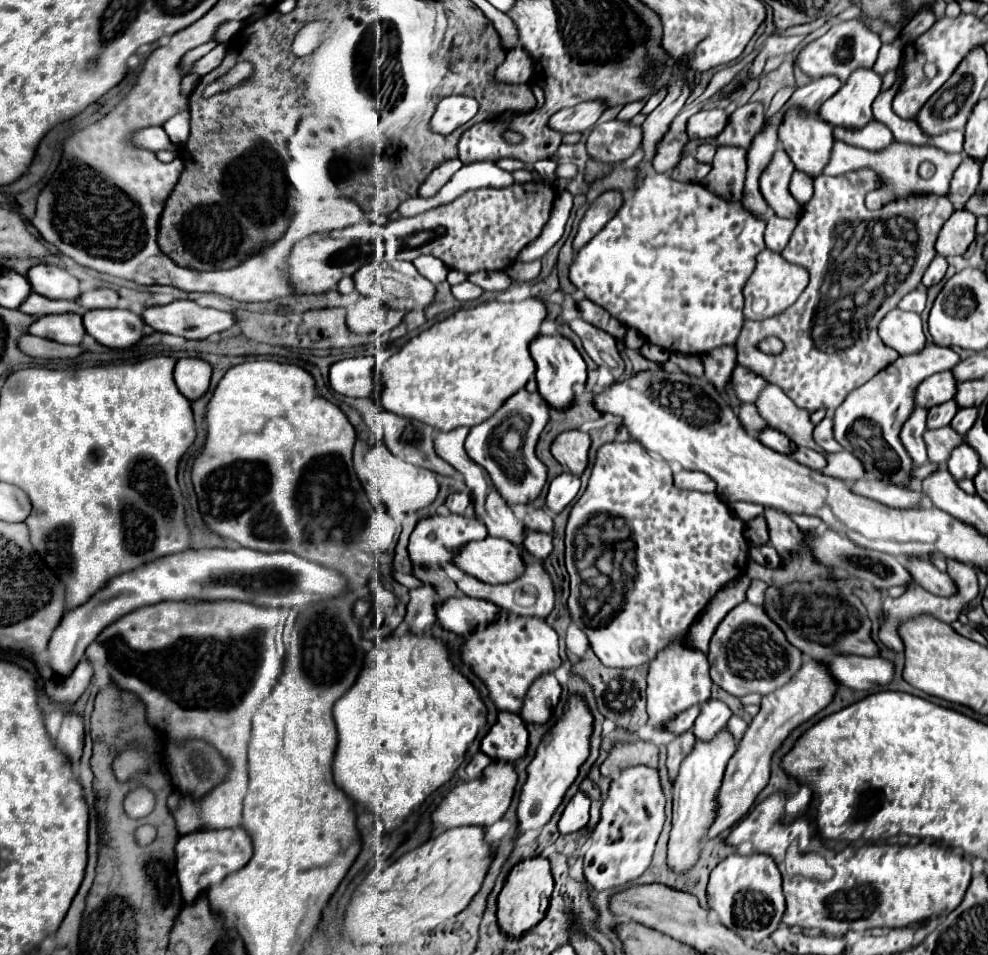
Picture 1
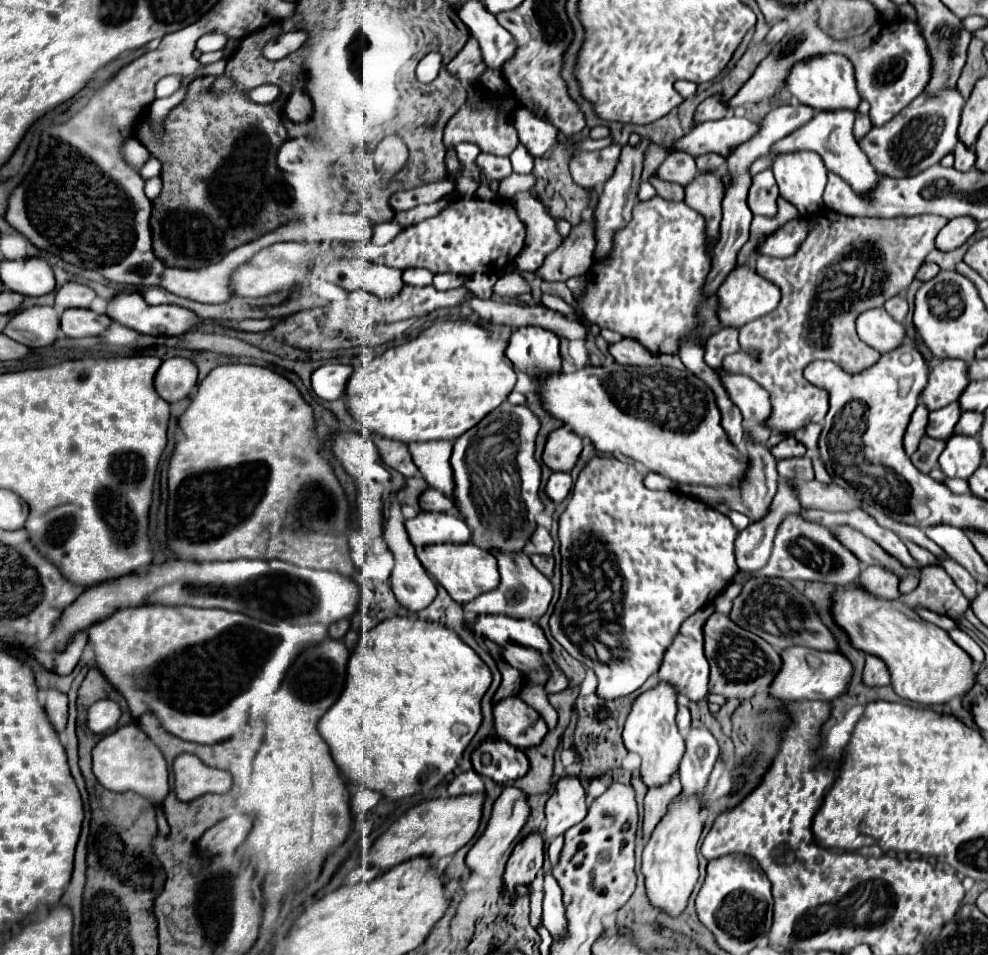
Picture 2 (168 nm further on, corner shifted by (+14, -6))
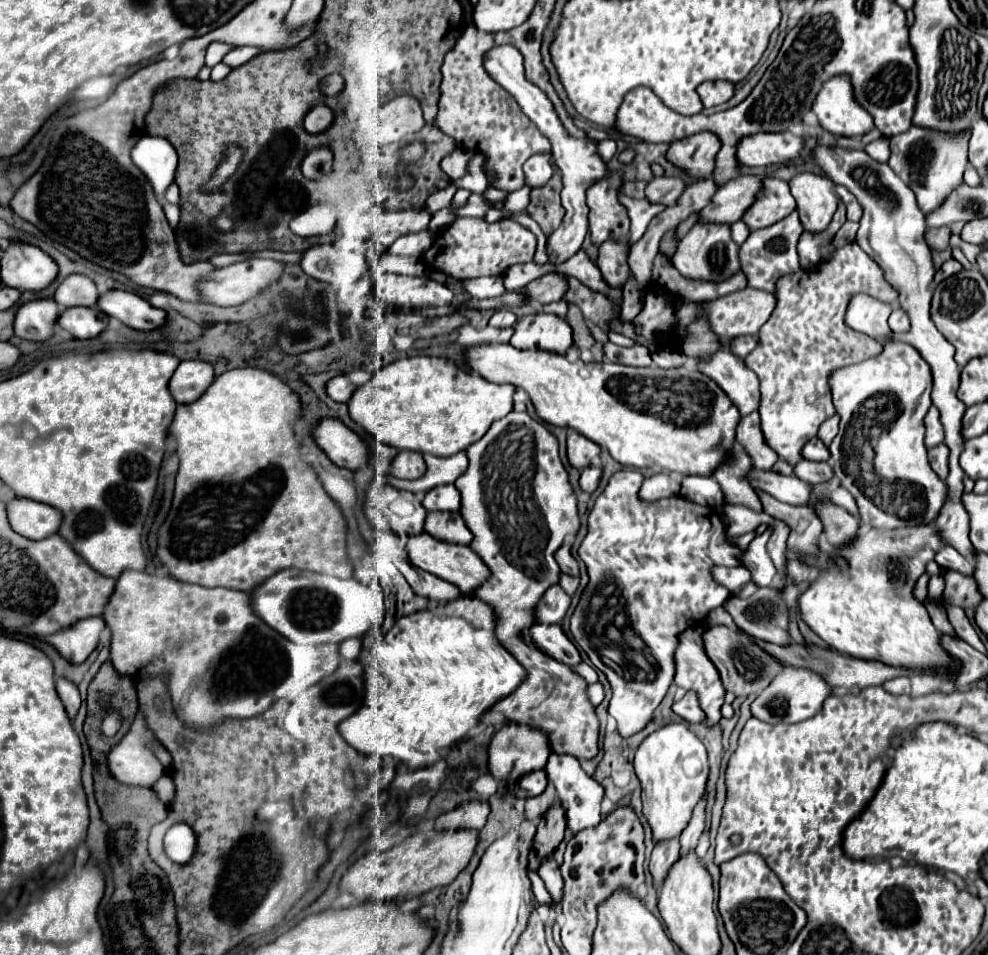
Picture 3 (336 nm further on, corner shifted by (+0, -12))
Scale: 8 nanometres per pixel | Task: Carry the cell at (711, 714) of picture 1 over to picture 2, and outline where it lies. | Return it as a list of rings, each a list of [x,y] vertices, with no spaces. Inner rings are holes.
[[[691,728],[685,736],[685,758],[681,758],[679,776],[685,794],[701,792],[707,786],[713,764],[719,756],[719,744],[711,730]]]

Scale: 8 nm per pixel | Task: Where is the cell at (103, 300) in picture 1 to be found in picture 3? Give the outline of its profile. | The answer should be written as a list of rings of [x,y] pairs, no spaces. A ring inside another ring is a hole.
[[[69,274],[55,290],[55,300],[59,304],[59,310],[71,308],[71,306],[95,306],[99,298],[99,292],[91,278],[85,274]]]

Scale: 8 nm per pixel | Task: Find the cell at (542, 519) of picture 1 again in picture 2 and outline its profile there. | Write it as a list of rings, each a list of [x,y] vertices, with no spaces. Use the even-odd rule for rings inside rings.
[[[537,526],[537,530],[533,532],[533,538],[525,544],[525,554],[531,556],[531,554],[551,554],[551,548],[553,548],[553,540],[549,536],[549,532],[543,528],[543,526]]]

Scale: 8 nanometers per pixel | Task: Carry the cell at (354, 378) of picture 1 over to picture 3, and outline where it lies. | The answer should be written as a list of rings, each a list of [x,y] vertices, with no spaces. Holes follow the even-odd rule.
[[[335,376],[327,382],[327,394],[335,400],[335,402],[349,402],[351,394],[355,392],[355,384],[345,376]]]

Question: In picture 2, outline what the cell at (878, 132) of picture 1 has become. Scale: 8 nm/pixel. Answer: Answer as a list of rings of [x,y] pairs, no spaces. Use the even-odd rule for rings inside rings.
[[[947,86],[937,92],[923,92],[913,100],[897,118],[887,122],[885,126],[873,126],[869,134],[859,140],[861,150],[865,150],[871,166],[879,174],[887,174],[893,178],[913,176],[921,170],[937,164],[945,154],[953,152],[957,144],[957,126],[961,108],[965,98],[957,86]]]

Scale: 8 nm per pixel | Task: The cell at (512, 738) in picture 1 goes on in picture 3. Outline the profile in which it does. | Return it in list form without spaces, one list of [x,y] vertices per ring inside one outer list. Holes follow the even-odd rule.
[[[537,770],[537,772],[531,772],[527,776],[523,776],[513,788],[511,792],[517,796],[517,798],[531,798],[531,796],[539,796],[547,786],[547,774],[543,770]]]

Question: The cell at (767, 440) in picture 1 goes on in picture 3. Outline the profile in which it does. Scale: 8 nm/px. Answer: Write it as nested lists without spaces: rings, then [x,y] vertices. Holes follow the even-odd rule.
[[[815,436],[805,444],[803,458],[805,460],[829,460],[829,448],[823,444],[823,440]]]

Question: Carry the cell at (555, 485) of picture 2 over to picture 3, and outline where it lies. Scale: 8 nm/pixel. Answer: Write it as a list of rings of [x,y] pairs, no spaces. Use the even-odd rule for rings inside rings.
[[[591,464],[589,468],[585,468],[585,472],[581,474],[581,490],[583,492],[595,492],[597,486],[599,486],[599,480],[603,476],[603,468],[601,466],[595,466]]]

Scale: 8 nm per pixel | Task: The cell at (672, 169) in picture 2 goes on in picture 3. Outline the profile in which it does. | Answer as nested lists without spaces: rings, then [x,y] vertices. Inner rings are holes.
[[[663,176],[663,178],[653,178],[647,188],[645,188],[645,194],[647,194],[647,200],[653,202],[653,204],[665,204],[665,206],[673,206],[675,200],[681,196],[683,192],[683,182],[679,178],[669,178],[669,176]]]

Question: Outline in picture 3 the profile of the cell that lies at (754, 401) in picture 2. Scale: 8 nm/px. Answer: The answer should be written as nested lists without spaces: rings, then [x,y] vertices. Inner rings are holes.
[[[721,348],[707,358],[701,358],[697,370],[715,380],[727,392],[741,416],[759,408],[759,380],[739,356],[731,354],[731,350]]]

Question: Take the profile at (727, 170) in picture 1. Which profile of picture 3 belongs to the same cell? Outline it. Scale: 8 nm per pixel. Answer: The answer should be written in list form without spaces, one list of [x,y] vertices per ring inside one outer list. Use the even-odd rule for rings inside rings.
[[[695,224],[689,234],[679,242],[679,248],[673,256],[673,266],[681,276],[691,280],[723,282],[739,270],[739,246],[731,240],[729,226],[721,224]]]

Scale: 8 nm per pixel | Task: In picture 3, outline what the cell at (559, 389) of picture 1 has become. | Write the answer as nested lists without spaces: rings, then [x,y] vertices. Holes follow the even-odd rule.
[[[529,314],[517,320],[509,344],[519,350],[543,348],[549,352],[565,354],[567,348],[573,344],[571,326],[565,318],[559,318],[555,314]]]

